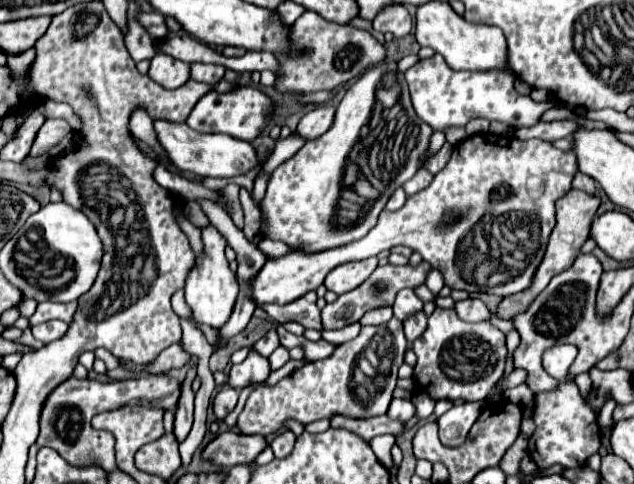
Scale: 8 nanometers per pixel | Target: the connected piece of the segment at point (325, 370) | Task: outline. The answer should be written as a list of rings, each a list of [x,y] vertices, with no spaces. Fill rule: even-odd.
[[[393,316],[389,320],[389,324],[387,324],[387,330],[395,338],[395,360],[393,360],[393,366],[391,366],[389,376],[385,380],[385,388],[379,390],[371,402],[361,404],[361,400],[355,396],[351,384],[353,384],[353,370],[355,370],[357,356],[359,356],[359,352],[363,348],[369,346],[371,338],[379,332],[379,326],[363,326],[357,338],[337,346],[329,358],[315,360],[315,362],[305,362],[299,370],[291,372],[289,376],[279,380],[275,386],[259,386],[259,388],[255,388],[249,394],[243,412],[239,414],[237,428],[243,434],[267,436],[271,432],[277,432],[281,428],[283,420],[287,420],[287,418],[295,418],[295,420],[299,420],[303,424],[309,424],[313,420],[331,418],[331,414],[335,414],[335,412],[345,414],[345,416],[353,416],[353,418],[367,418],[367,416],[375,416],[375,414],[385,414],[387,406],[391,402],[391,392],[395,388],[397,370],[403,364],[403,354],[407,350],[407,338],[403,334],[403,322]]]

